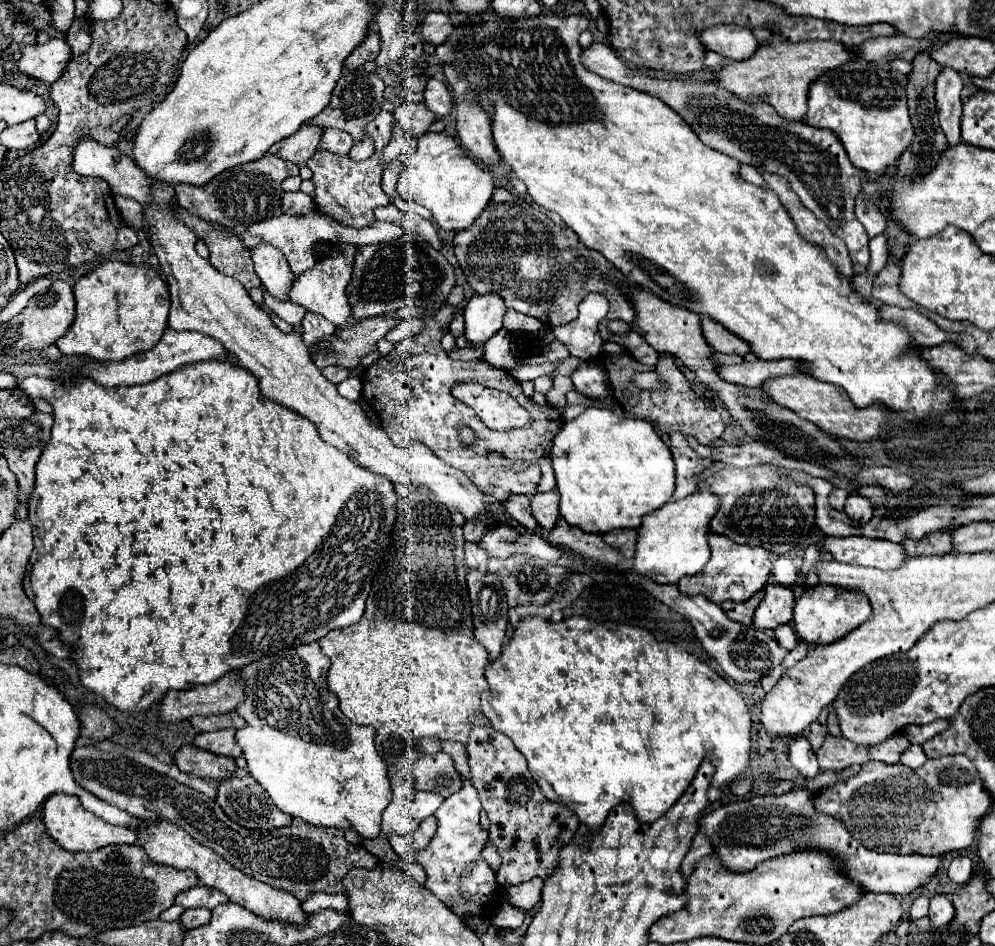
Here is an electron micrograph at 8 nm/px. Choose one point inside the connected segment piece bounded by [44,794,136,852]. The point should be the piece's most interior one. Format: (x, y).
(76, 829)

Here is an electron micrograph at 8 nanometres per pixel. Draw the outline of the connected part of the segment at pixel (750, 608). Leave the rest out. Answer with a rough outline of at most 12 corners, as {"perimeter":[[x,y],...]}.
{"perimeter":[[764,590],[750,600],[724,602],[722,610],[740,624],[752,624]]}

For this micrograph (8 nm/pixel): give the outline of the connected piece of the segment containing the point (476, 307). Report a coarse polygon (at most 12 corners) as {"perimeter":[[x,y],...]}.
{"perimeter":[[474,294],[464,308],[464,336],[482,348],[506,312],[498,294]]}

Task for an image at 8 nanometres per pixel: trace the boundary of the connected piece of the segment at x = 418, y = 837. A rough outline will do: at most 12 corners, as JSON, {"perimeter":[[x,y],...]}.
{"perimeter":[[428,816],[414,832],[410,848],[416,852],[430,844],[436,818]]}

